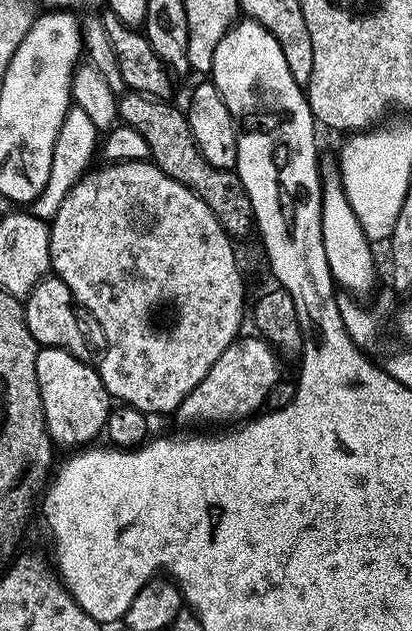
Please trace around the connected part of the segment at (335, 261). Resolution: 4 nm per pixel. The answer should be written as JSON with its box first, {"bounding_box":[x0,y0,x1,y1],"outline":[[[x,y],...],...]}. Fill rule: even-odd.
{"bounding_box":[319,155,377,298],"outline":[[[322,155],[319,167],[321,170],[323,250],[327,250],[327,262],[331,266],[334,281],[346,293],[361,298],[364,292],[374,291],[373,283],[377,280],[377,268],[373,265],[374,245],[365,237],[359,218],[355,218],[355,210],[351,210],[351,202],[347,202],[338,157]]]}

